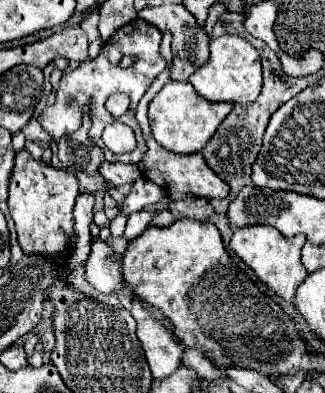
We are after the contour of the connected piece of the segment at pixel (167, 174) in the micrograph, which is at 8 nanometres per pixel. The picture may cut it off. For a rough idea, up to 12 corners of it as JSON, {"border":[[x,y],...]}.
{"border":[[162,71],[136,108],[148,151],[138,169],[168,193],[224,199],[230,187],[200,153],[166,151],[150,133],[148,103]]}

